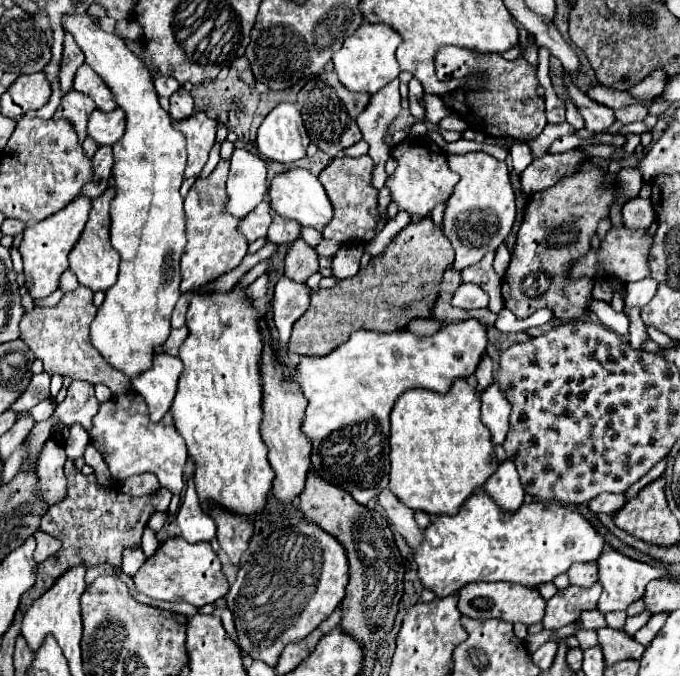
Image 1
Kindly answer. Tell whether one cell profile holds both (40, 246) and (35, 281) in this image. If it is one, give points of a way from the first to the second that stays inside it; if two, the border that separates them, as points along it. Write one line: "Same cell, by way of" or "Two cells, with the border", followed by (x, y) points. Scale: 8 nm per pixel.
Same cell, by way of (35, 264)

